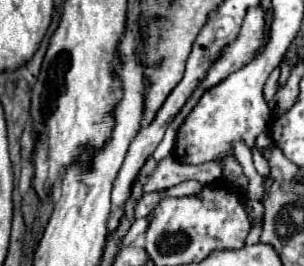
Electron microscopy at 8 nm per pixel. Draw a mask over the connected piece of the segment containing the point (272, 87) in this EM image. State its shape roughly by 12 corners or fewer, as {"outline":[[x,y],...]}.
{"outline":[[279,67],[265,83],[265,101],[271,101],[279,89]]}

